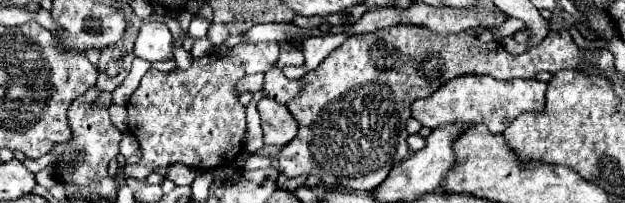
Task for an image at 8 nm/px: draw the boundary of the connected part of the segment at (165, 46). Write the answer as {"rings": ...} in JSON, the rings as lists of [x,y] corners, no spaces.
{"rings":[[[145,22],[137,40],[135,56],[147,62],[171,60],[173,58],[173,36],[163,22]]]}

